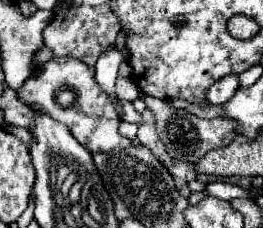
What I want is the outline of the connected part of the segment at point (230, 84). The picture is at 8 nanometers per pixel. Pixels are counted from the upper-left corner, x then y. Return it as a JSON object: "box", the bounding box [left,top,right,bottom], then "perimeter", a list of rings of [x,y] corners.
{"box":[207,74,239,104],"perimeter":[[[229,74],[227,78],[221,78],[215,82],[207,92],[209,104],[225,104],[233,98],[233,94],[239,90],[239,74]]]}

